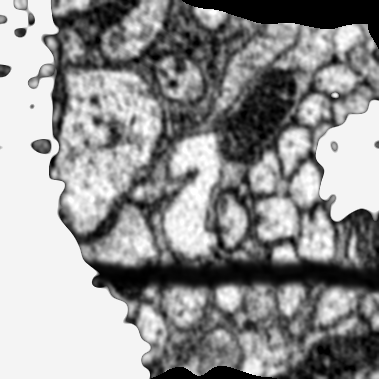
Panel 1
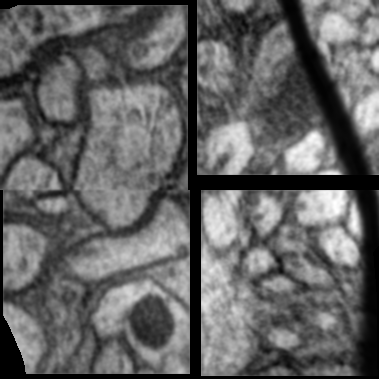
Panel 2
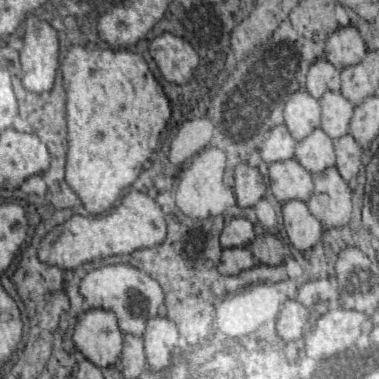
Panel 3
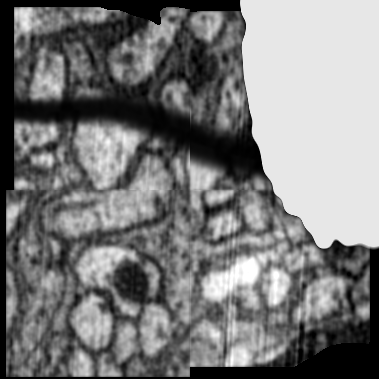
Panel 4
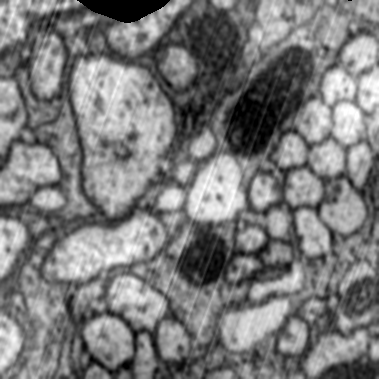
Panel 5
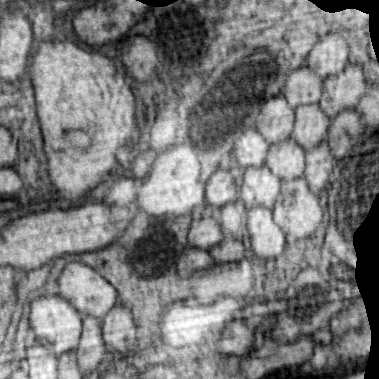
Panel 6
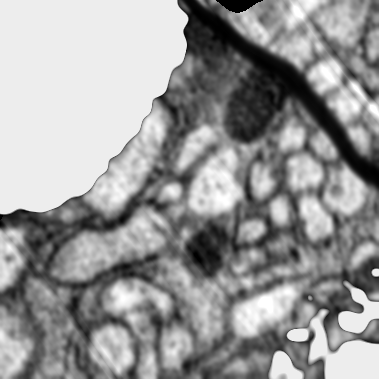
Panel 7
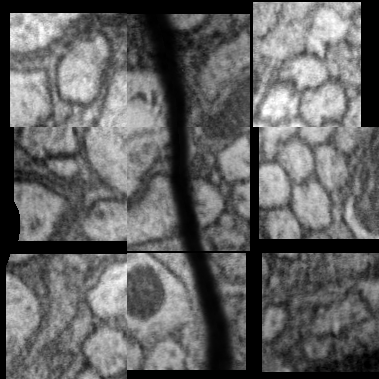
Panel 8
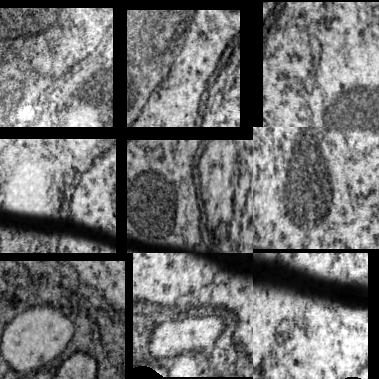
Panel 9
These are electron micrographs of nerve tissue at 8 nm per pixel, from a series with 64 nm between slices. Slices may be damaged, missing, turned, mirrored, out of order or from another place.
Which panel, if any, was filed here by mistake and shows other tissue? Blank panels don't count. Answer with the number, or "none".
9

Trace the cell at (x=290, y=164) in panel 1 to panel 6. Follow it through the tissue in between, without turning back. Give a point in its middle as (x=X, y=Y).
(x=276, y=121)

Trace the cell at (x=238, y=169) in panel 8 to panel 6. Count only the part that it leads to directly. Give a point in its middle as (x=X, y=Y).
(x=251, y=148)

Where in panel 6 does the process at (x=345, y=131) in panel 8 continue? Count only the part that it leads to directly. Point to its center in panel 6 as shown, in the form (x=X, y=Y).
(x=344, y=130)

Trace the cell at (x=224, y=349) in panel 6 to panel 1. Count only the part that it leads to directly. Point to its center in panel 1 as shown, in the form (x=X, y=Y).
(x=292, y=292)

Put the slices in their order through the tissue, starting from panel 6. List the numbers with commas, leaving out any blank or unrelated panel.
6, 5, 7, 3, 4, 1, 2, 8

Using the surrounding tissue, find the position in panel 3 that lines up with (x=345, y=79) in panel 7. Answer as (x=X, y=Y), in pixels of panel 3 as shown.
(x=366, y=47)

